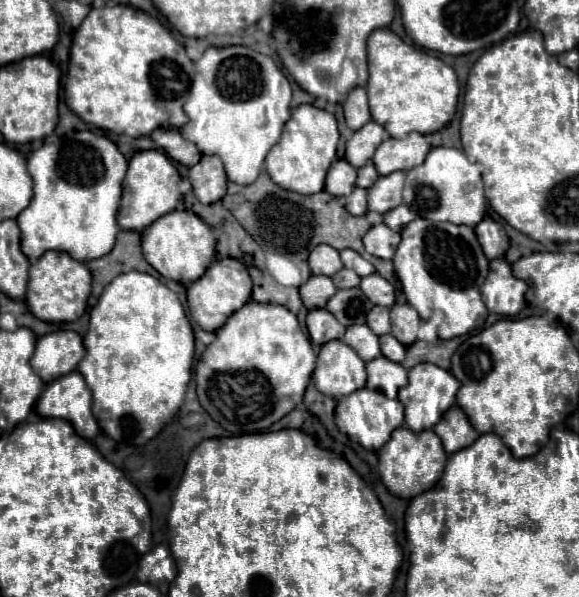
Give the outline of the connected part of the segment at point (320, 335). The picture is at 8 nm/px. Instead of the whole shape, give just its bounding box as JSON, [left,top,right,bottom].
[307,309,345,345]

